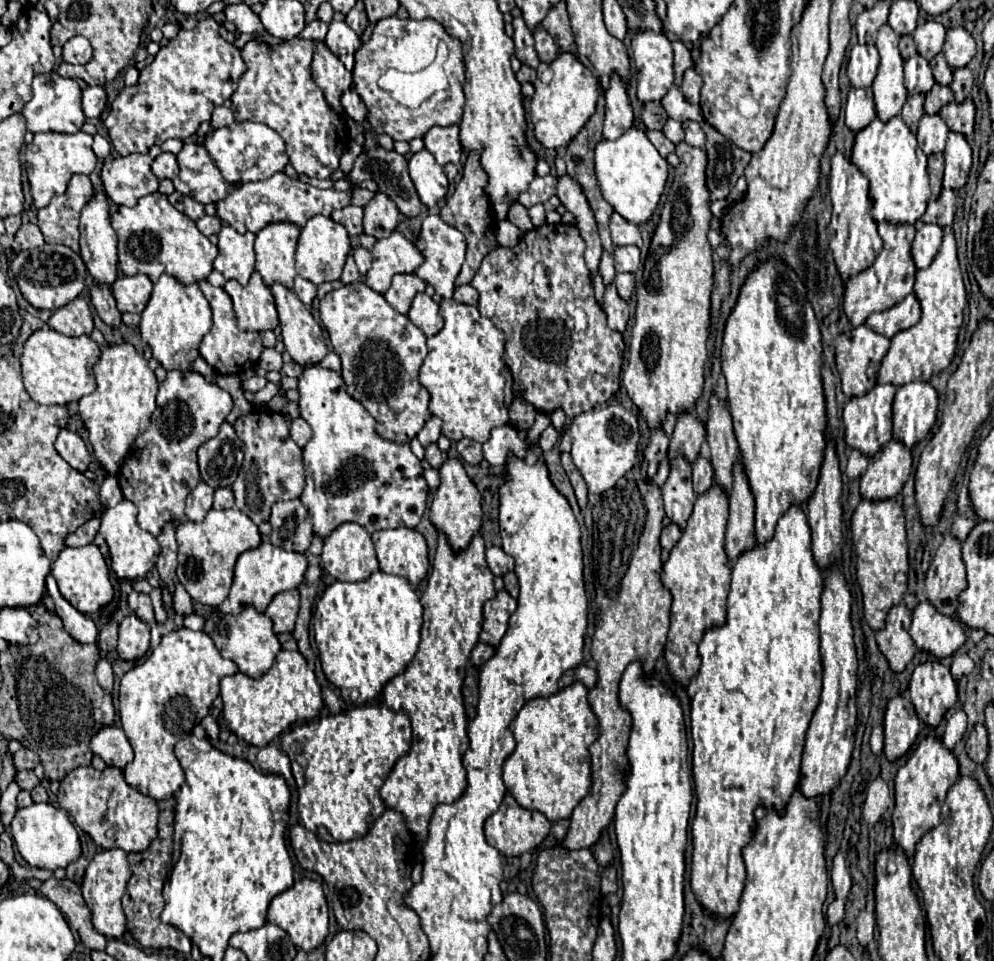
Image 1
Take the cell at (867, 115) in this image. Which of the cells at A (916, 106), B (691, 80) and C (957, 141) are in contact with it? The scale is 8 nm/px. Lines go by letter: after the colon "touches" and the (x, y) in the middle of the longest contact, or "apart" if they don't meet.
A: apart
B: apart
C: apart

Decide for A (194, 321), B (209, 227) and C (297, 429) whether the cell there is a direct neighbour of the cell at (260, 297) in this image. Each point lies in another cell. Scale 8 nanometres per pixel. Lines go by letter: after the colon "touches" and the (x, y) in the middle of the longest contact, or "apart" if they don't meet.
A: apart
B: apart
C: apart

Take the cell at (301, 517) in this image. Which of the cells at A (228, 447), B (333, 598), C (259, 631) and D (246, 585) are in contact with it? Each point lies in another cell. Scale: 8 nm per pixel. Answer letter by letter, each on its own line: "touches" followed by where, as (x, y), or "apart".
A: apart
B: apart
C: apart
D: touches (284, 547)

